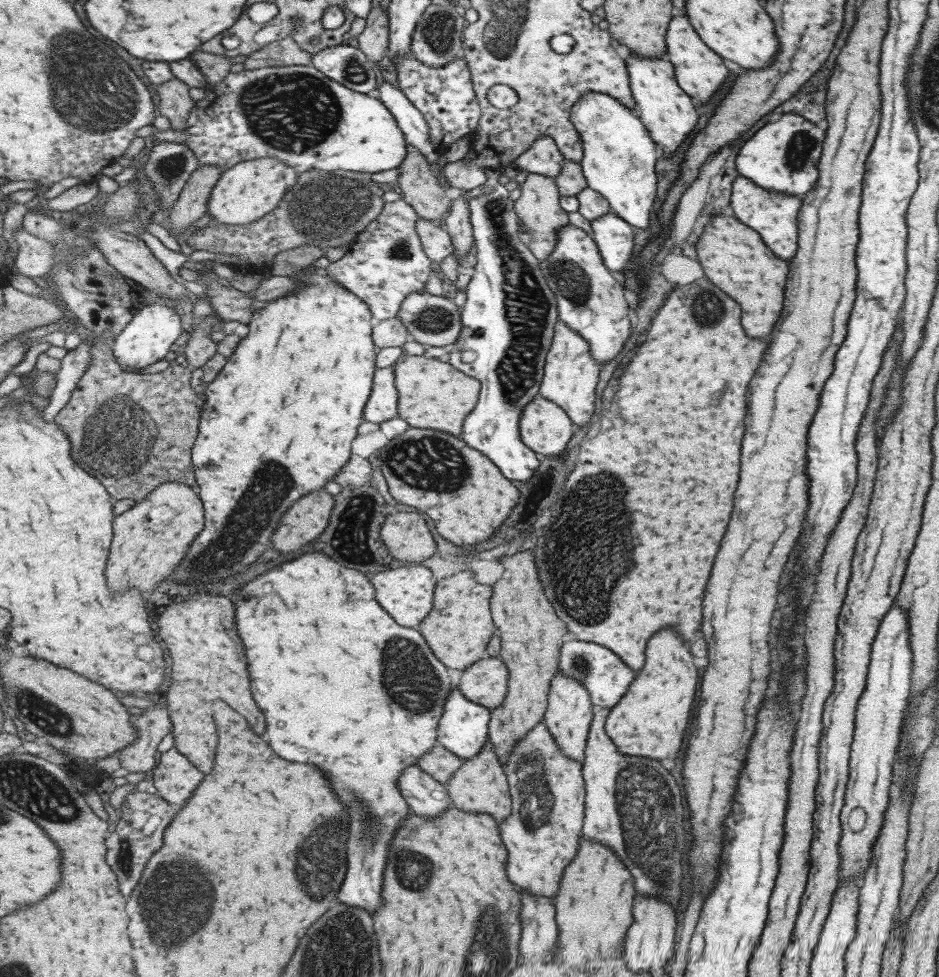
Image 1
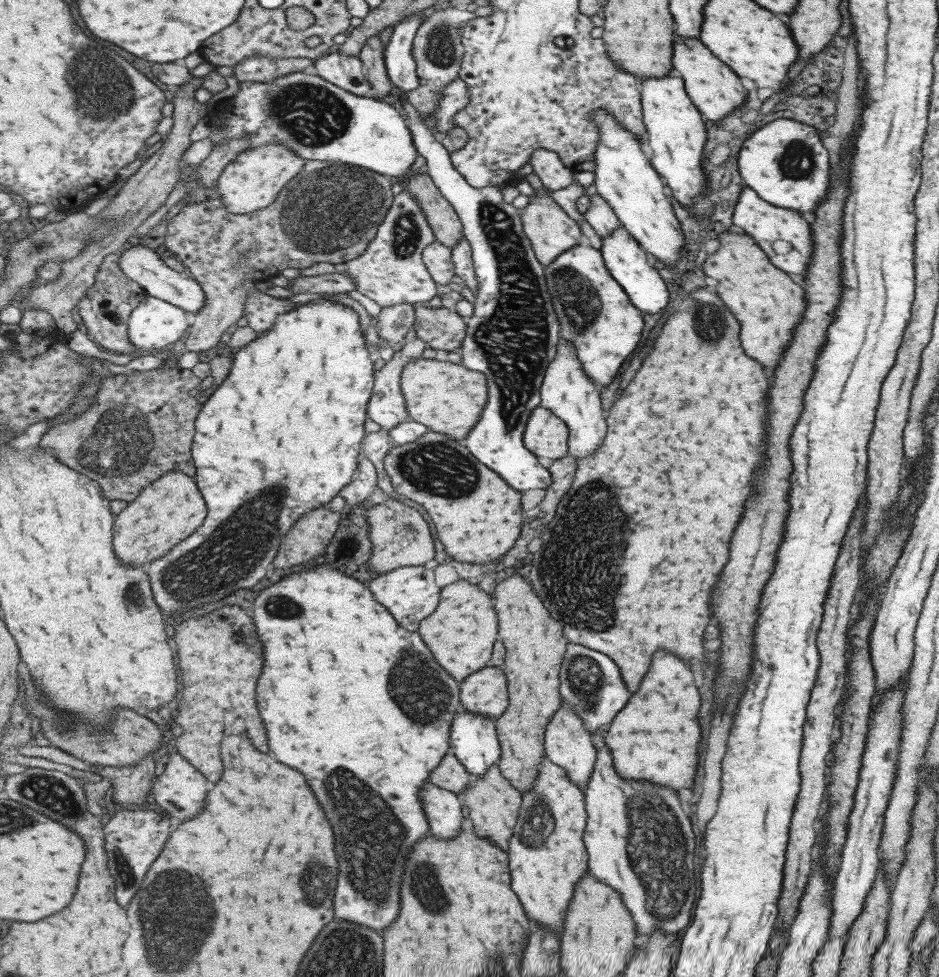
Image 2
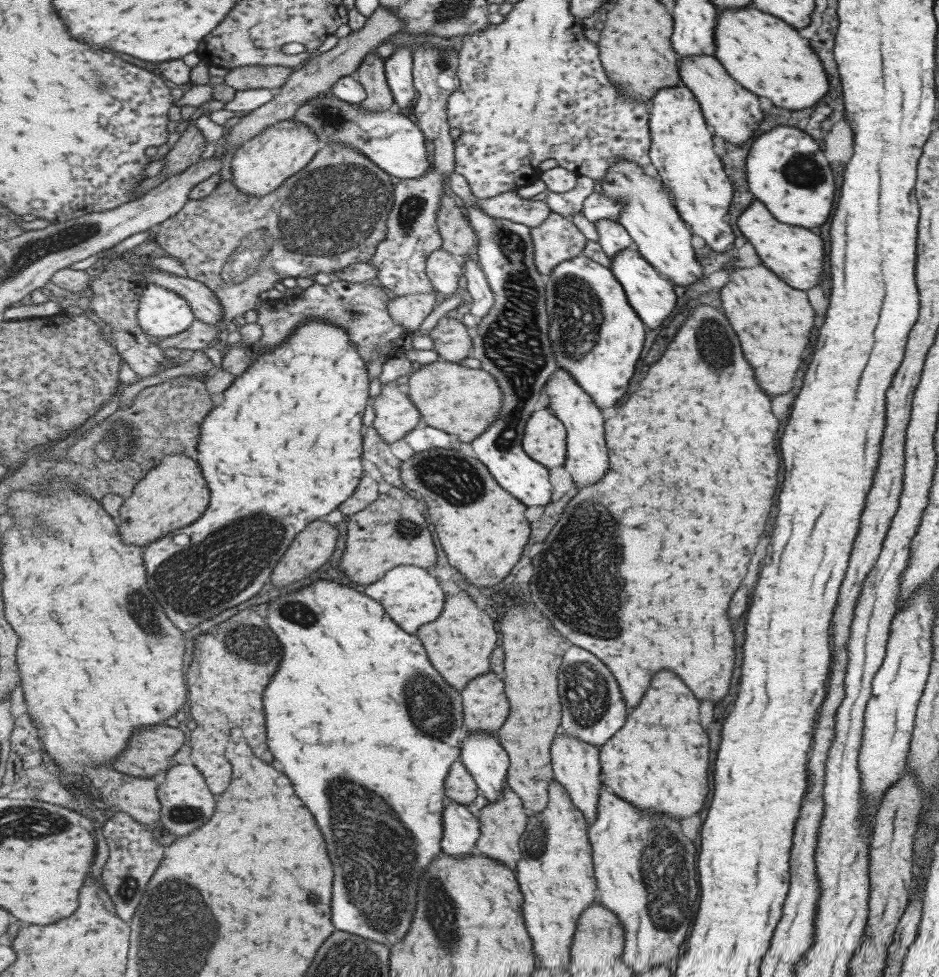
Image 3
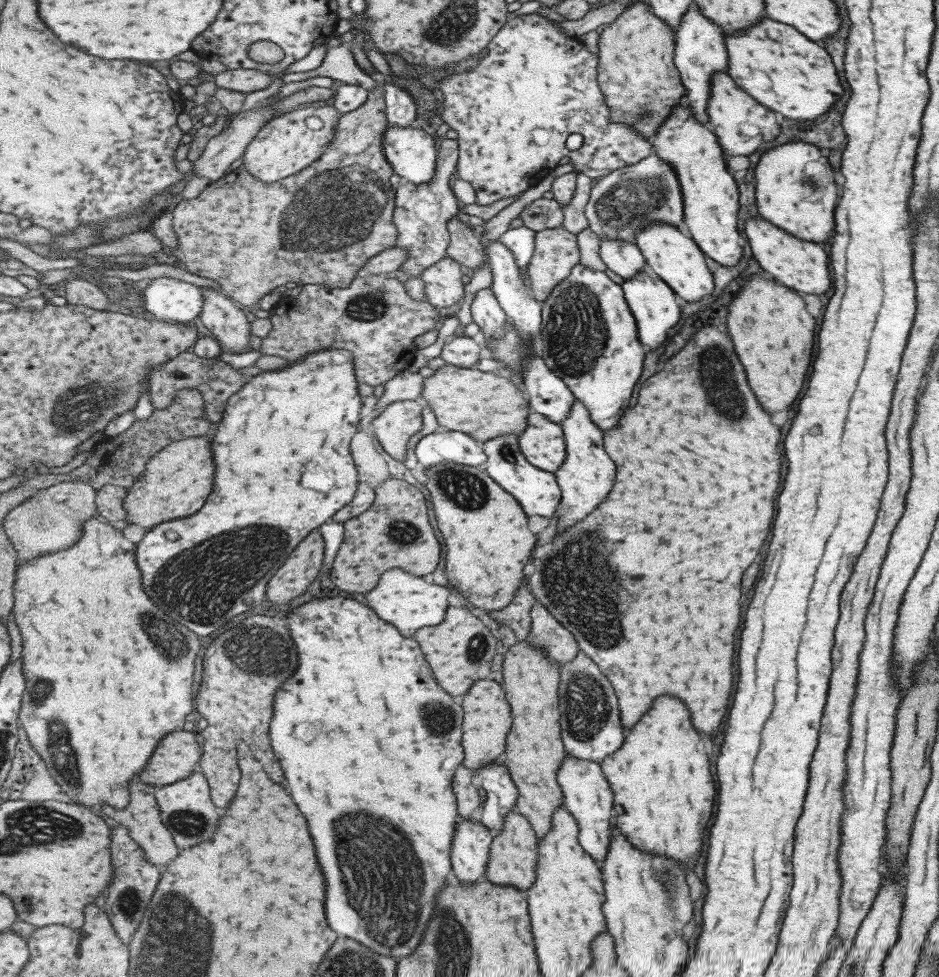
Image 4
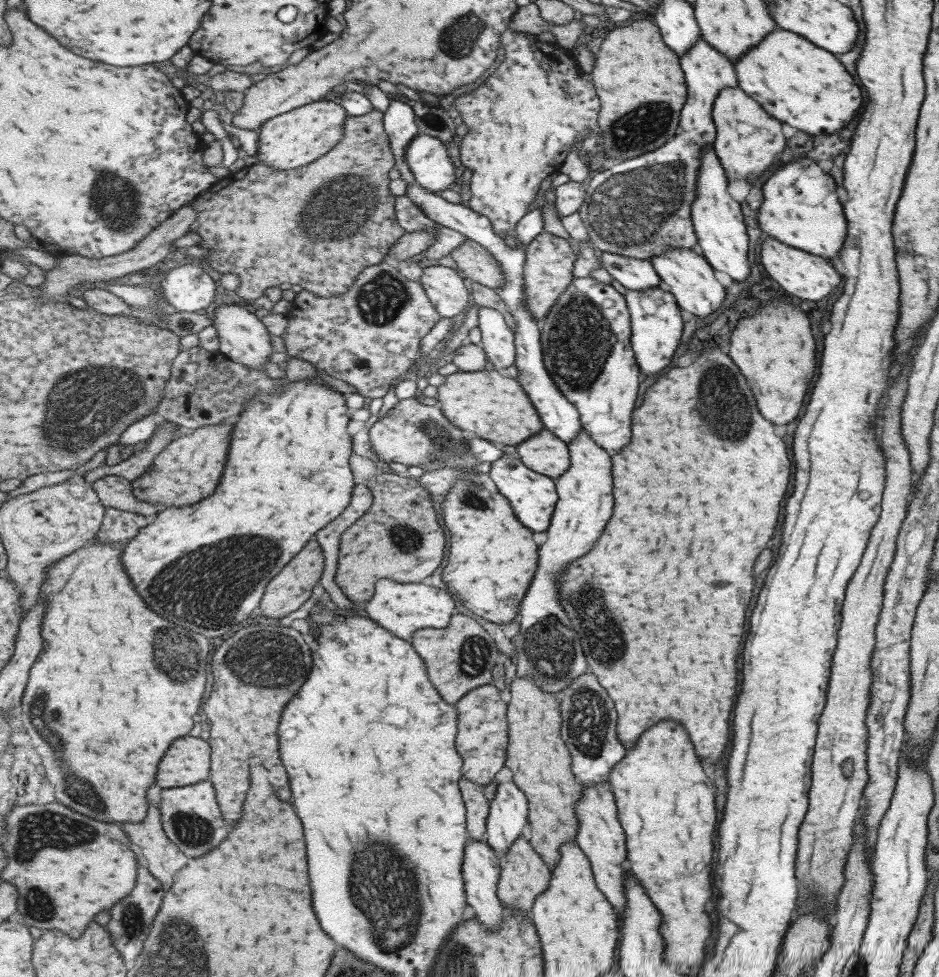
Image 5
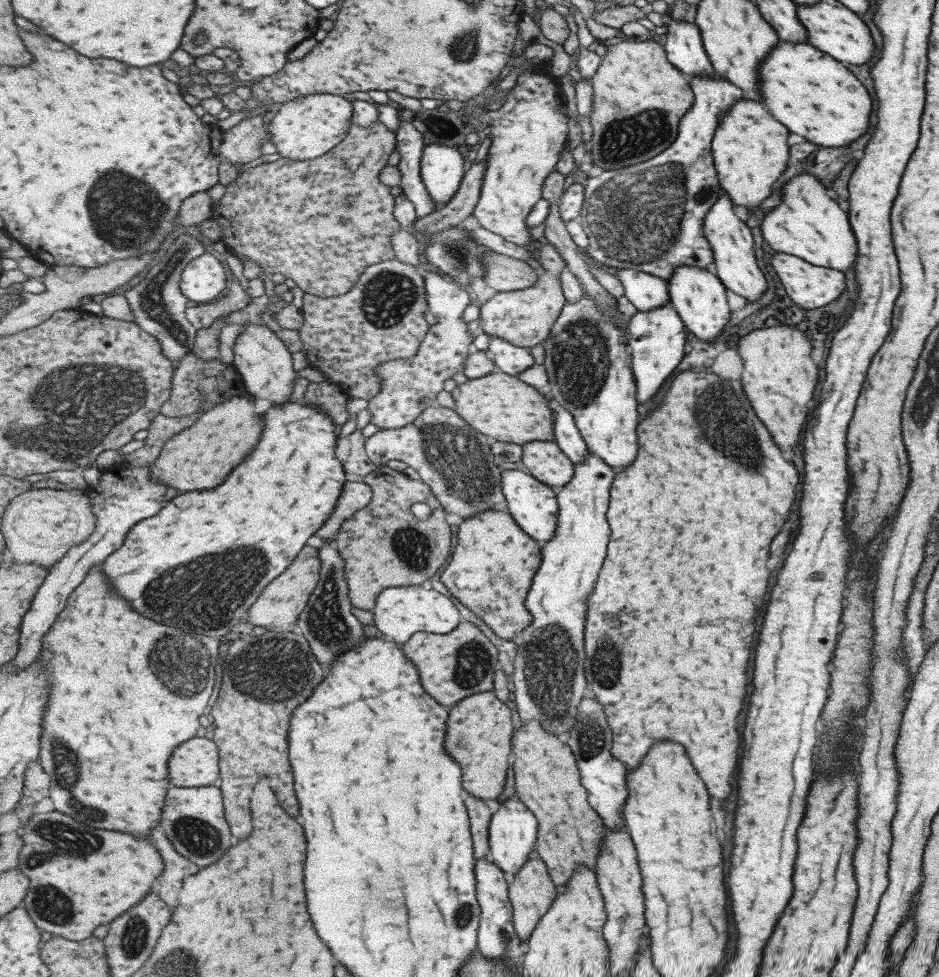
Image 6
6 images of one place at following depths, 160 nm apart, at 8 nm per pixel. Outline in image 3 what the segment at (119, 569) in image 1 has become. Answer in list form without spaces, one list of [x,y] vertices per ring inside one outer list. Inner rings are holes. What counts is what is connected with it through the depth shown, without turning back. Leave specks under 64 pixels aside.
[[[170,454],[134,487],[134,494],[123,503],[118,529],[127,544],[144,548],[157,542],[173,531],[197,522],[209,506],[209,486],[197,459],[186,454]]]

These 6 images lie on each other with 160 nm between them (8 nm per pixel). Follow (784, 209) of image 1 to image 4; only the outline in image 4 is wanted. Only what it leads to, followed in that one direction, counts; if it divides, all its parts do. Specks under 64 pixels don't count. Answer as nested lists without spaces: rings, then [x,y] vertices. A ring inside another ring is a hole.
[[[758,214],[757,218],[747,218],[743,234],[754,260],[763,271],[771,274],[780,285],[795,292],[817,295],[824,293],[832,286],[829,281],[827,254],[823,251],[822,244],[801,240],[792,234],[783,232],[781,228],[769,224]]]

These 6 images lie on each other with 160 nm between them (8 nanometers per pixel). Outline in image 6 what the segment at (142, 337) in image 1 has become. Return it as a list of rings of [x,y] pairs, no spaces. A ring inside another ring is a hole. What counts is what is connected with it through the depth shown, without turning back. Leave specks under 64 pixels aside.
[[[213,254],[199,256],[182,274],[181,292],[193,302],[213,302],[227,288],[228,272]]]

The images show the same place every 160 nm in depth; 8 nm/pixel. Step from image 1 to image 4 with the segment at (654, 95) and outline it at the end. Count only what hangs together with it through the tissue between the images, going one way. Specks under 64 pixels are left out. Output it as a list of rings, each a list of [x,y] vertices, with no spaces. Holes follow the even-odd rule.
[[[682,99],[672,106],[671,114],[659,125],[649,143],[656,155],[674,170],[683,198],[683,224],[700,252],[710,262],[721,266],[741,264],[743,236],[736,224],[739,212],[737,177],[727,173],[716,136],[693,116]]]

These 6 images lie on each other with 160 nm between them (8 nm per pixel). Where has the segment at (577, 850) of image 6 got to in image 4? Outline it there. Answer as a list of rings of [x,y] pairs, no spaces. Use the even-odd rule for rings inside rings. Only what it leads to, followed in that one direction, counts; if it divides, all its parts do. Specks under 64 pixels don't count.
[[[525,639],[508,642],[509,649],[502,659],[502,682],[507,700],[511,700],[511,716],[515,716],[515,728],[511,729],[511,736],[506,736],[507,752],[503,751],[496,762],[508,768],[510,776],[518,789],[517,803],[514,811],[523,815],[534,829],[535,836],[542,836],[553,826],[553,813],[563,806],[562,792],[557,781],[557,772],[563,757],[566,756],[560,738],[560,724],[558,713],[558,685],[559,666],[555,661],[546,657],[546,652],[532,647]]]

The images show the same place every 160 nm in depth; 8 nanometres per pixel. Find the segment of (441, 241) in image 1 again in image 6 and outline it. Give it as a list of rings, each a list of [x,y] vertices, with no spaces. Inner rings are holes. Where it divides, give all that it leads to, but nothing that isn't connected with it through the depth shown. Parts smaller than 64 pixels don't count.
[[[425,269],[426,291],[429,311],[440,321],[431,326],[422,342],[418,354],[410,358],[390,360],[378,366],[382,378],[382,391],[370,400],[368,406],[370,422],[379,430],[398,429],[414,423],[426,408],[439,406],[438,394],[443,390],[445,380],[453,378],[457,372],[464,372],[467,357],[474,351],[473,337],[463,318],[463,312],[472,304],[474,297],[463,290],[458,282],[434,269]]]

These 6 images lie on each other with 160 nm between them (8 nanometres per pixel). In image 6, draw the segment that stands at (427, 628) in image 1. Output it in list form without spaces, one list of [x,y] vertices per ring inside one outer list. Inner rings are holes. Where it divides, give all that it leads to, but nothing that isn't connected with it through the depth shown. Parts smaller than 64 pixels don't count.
[[[463,622],[451,634],[431,634],[419,632],[413,636],[405,648],[407,656],[419,664],[419,672],[423,672],[423,686],[431,696],[439,700],[439,704],[458,704],[477,692],[493,690],[493,680],[499,664],[499,652],[495,644],[477,628],[473,622]]]

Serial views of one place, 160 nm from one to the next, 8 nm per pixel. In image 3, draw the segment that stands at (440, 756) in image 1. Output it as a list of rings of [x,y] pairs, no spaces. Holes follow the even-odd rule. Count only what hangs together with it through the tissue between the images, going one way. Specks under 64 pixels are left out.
[[[455,761],[446,778],[446,795],[449,800],[467,806],[477,798],[479,789],[473,775],[467,770],[463,761]]]

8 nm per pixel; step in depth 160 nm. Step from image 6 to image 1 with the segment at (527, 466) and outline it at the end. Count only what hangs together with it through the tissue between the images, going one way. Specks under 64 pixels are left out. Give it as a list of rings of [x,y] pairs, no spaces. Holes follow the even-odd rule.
[[[537,394],[519,415],[518,433],[521,442],[533,452],[559,454],[574,433],[567,413],[553,401]]]

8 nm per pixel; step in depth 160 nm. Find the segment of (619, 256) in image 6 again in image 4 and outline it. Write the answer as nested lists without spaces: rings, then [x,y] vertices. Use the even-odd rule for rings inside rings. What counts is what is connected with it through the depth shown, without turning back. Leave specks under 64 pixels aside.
[[[689,7],[682,15],[674,30],[674,53],[672,61],[678,70],[680,83],[689,90],[683,99],[691,109],[693,116],[706,126],[707,115],[705,114],[710,76],[714,72],[726,72],[727,53],[724,47],[723,34],[719,25],[711,22],[703,16],[697,7]],[[650,147],[647,158],[593,181],[584,215],[589,230],[601,241],[621,239],[633,243],[634,234],[653,222],[677,228],[683,222],[683,198],[674,170]]]

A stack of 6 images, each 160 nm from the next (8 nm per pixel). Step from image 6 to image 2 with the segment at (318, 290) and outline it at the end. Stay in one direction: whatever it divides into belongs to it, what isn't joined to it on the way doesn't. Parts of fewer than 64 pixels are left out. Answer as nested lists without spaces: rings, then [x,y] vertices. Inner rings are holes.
[[[379,35],[372,36],[360,52],[360,59],[365,63],[367,76],[374,86],[375,92],[371,95],[377,99],[387,96],[393,88],[392,80],[386,67],[386,55],[383,42]],[[309,160],[306,162],[304,169],[283,189],[279,194],[277,201],[271,207],[261,209],[261,211],[256,211],[249,213],[247,215],[233,215],[227,205],[223,205],[221,198],[215,198],[215,200],[205,200],[204,202],[198,204],[187,205],[180,211],[179,214],[175,215],[166,227],[165,246],[167,250],[172,252],[177,259],[186,266],[189,274],[195,277],[199,284],[204,288],[206,292],[205,306],[195,314],[192,318],[192,323],[190,326],[190,332],[188,338],[184,340],[184,346],[187,351],[191,352],[207,352],[207,350],[213,350],[213,348],[221,349],[221,338],[223,334],[233,326],[237,324],[237,320],[241,320],[243,316],[245,317],[246,300],[247,295],[250,290],[243,286],[245,280],[255,281],[267,281],[272,276],[277,276],[281,274],[283,270],[287,268],[293,269],[305,269],[311,268],[314,264],[329,263],[334,265],[336,268],[342,266],[345,262],[351,262],[355,258],[359,258],[361,254],[365,254],[368,244],[376,237],[380,225],[386,220],[387,210],[392,208],[393,205],[393,192],[391,192],[391,180],[387,175],[379,174],[374,170],[369,170],[368,168],[363,168],[362,166],[355,166],[354,164],[347,164],[345,162],[325,162],[317,160]]]

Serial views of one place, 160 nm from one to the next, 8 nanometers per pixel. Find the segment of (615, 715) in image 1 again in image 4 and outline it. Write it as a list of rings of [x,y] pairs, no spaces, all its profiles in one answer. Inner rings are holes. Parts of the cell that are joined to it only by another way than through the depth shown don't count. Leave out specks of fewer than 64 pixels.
[[[657,696],[657,698],[653,700],[651,708],[639,718],[639,724],[633,724],[633,728],[629,728],[629,732],[627,732],[625,738],[623,738],[623,744],[600,762],[600,769],[612,790],[613,824],[619,829],[619,832],[635,848],[641,849],[646,853],[665,855],[666,857],[672,858],[682,866],[685,872],[688,869],[692,870],[692,868],[689,868],[689,862],[691,862],[691,858],[695,858],[695,856],[699,854],[699,846],[701,846],[701,840],[703,840],[703,828],[705,828],[706,823],[709,824],[709,818],[711,818],[713,796],[715,796],[715,784],[709,773],[709,761],[707,760],[707,756],[705,756],[705,750],[703,750],[703,742],[701,742],[699,734],[693,730],[691,720],[689,720],[689,712],[687,712],[687,708],[683,706],[683,702],[677,700],[677,698],[673,698],[673,696]]]

